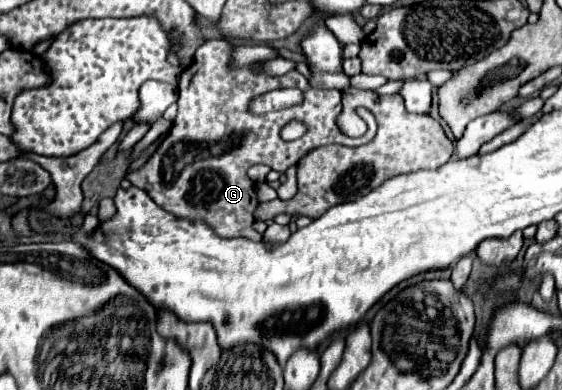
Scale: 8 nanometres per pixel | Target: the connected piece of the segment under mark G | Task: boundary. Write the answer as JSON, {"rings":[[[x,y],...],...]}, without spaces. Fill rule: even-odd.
{"rings":[[[211,39],[205,45],[201,45],[201,49],[197,49],[195,53],[195,61],[193,65],[183,71],[178,83],[178,111],[173,127],[167,135],[167,139],[161,141],[161,145],[157,147],[157,151],[151,155],[151,159],[137,171],[133,171],[127,179],[137,185],[143,187],[149,197],[165,211],[173,213],[179,219],[189,219],[189,221],[205,221],[219,237],[247,237],[251,241],[259,241],[262,239],[261,233],[253,229],[252,225],[255,221],[254,211],[257,207],[257,195],[255,195],[255,183],[247,177],[247,169],[253,165],[269,165],[275,171],[287,171],[291,165],[295,165],[303,155],[307,155],[309,151],[321,147],[321,145],[329,145],[329,143],[339,143],[339,145],[363,145],[369,143],[375,137],[377,131],[377,123],[375,117],[364,107],[357,109],[359,117],[367,123],[367,133],[363,137],[347,137],[341,127],[337,125],[337,119],[343,111],[343,103],[341,97],[343,93],[339,89],[335,91],[321,91],[317,93],[317,89],[311,89],[305,75],[301,75],[297,69],[281,75],[281,77],[269,77],[269,75],[255,75],[249,67],[239,67],[239,69],[229,69],[227,61],[229,61],[229,41],[223,39]],[[299,87],[305,91],[305,101],[303,105],[291,107],[291,109],[283,109],[283,111],[275,111],[269,115],[253,115],[247,111],[247,103],[251,101],[251,97],[259,95],[259,93],[267,93],[271,89]],[[289,121],[301,121],[307,131],[301,139],[297,141],[283,141],[281,139],[281,129],[289,123]]]}

